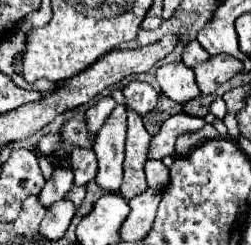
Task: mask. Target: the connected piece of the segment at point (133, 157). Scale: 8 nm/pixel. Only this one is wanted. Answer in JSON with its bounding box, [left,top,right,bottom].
[120,109,152,199]

